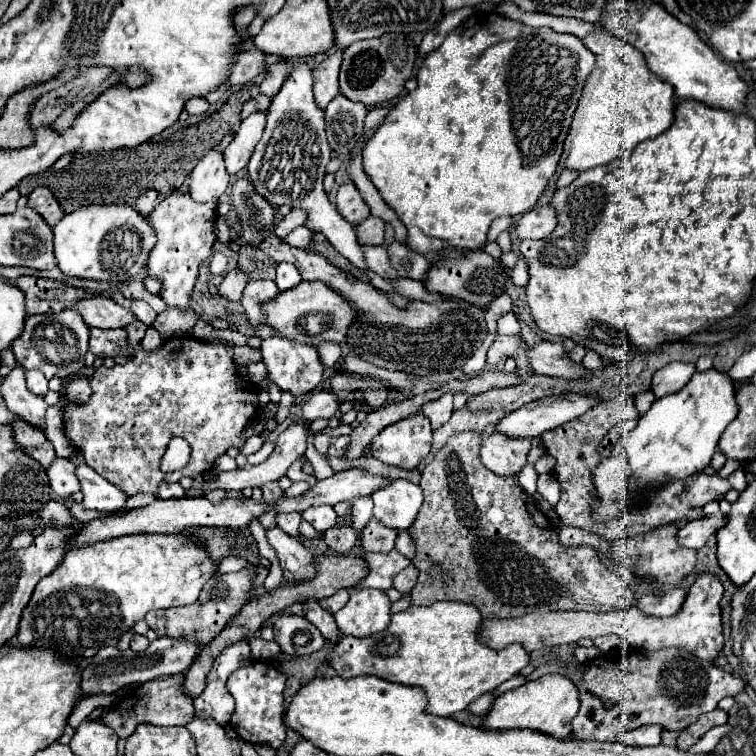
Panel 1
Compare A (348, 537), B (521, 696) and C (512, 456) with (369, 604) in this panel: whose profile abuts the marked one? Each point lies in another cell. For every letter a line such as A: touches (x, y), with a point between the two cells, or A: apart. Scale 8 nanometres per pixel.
A: apart
B: apart
C: apart

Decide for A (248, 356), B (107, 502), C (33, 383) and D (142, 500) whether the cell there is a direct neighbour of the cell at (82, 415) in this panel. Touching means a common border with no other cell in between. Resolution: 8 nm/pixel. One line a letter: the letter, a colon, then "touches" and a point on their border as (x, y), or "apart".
A: touches (233, 354)
B: touches (106, 479)
C: apart
D: touches (143, 492)

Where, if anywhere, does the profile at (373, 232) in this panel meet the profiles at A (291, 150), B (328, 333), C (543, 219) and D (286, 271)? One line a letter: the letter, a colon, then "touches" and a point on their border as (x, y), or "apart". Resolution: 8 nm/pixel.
A: touches (356, 234)
B: apart
C: apart
D: apart

